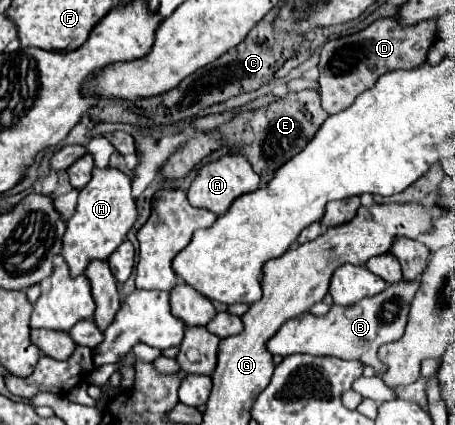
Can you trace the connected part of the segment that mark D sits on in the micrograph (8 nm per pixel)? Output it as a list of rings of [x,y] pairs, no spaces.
[[[397,16],[379,18],[361,32],[327,40],[319,60],[319,92],[321,106],[329,114],[341,112],[353,104],[357,94],[371,88],[387,70],[413,70],[427,60],[429,48],[437,40],[437,22],[421,20],[403,26]]]

